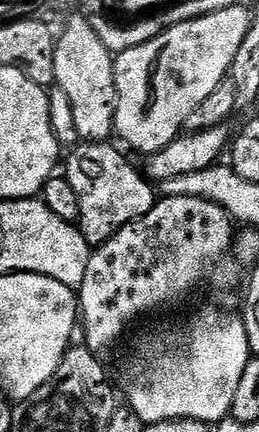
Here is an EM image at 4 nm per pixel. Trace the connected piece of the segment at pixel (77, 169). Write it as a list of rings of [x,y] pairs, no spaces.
[[[82,141],[80,144],[72,147],[68,154],[63,162],[63,176],[71,184],[71,188],[75,188],[75,196],[79,196],[79,214],[81,216],[79,229],[81,235],[87,240],[89,247],[96,248],[103,245],[107,240],[111,240],[111,236],[115,236],[115,232],[119,232],[127,224],[147,216],[147,212],[151,212],[151,208],[159,201],[158,191],[153,191],[154,183],[138,167],[137,171],[113,147],[113,144],[109,142]]]

